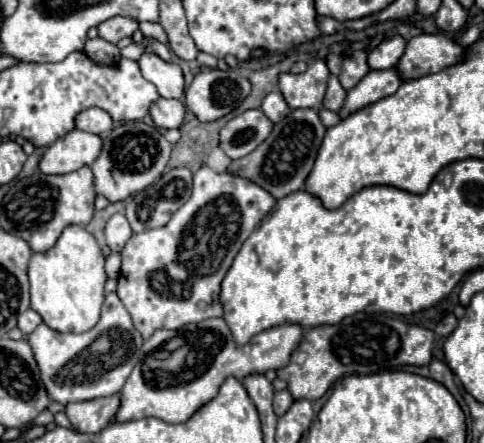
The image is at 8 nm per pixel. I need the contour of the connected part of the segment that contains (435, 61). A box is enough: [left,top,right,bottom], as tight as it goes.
[398,35,466,79]

